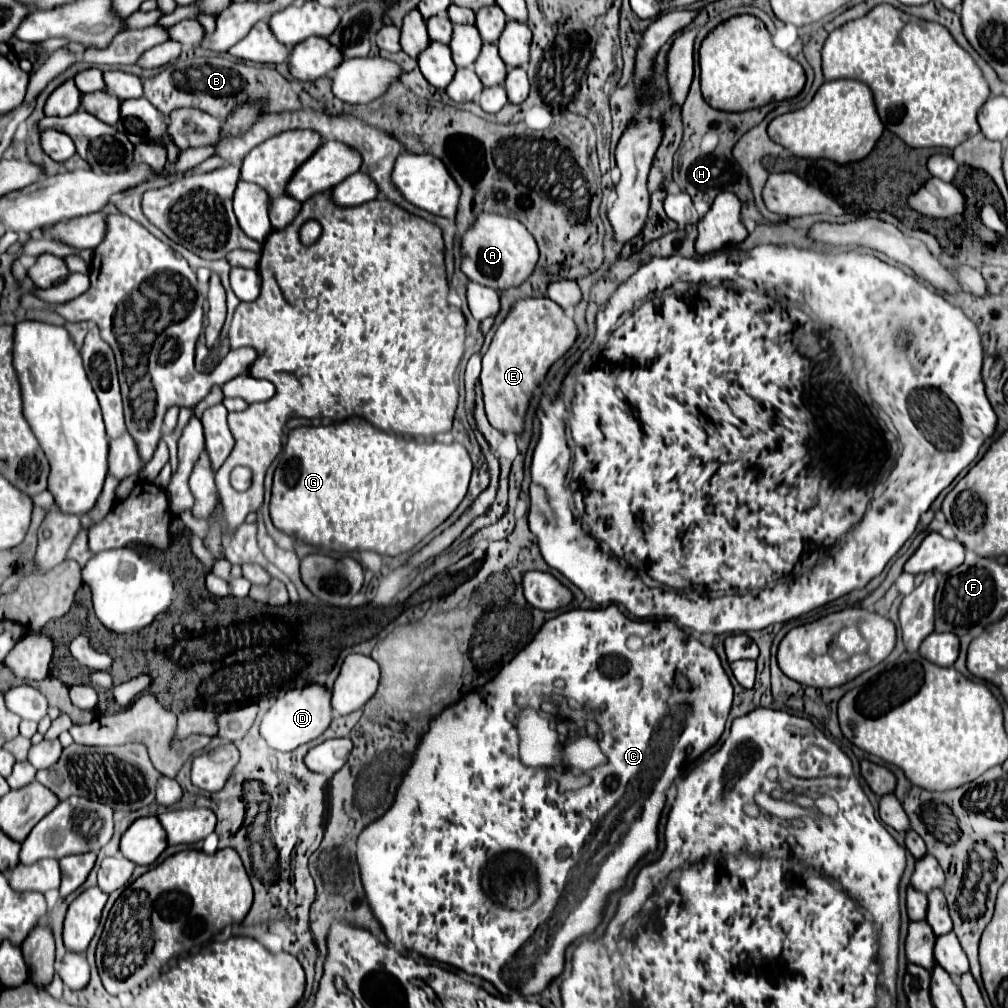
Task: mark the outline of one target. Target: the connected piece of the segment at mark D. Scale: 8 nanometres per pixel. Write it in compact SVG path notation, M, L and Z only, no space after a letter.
M309 684L305 688L293 688L279 696L261 722L261 736L275 750L295 750L297 746L319 738L331 724L331 690L319 684Z

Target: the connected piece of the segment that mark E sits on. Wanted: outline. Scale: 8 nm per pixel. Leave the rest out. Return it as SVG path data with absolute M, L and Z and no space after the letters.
M549 298L517 300L509 316L497 328L489 350L483 354L481 390L485 396L485 412L493 428L499 432L521 434L529 400L547 376L553 362L557 362L577 340L577 326L573 318L565 316L563 308Z

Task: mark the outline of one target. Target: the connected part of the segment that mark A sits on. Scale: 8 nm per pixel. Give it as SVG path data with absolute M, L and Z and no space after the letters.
M491 212L481 214L475 220L475 224L465 232L461 252L463 252L461 270L467 274L467 278L475 280L477 284L491 286L499 292L523 284L533 274L535 264L539 260L537 242L529 234L529 230L515 218L497 216Z

